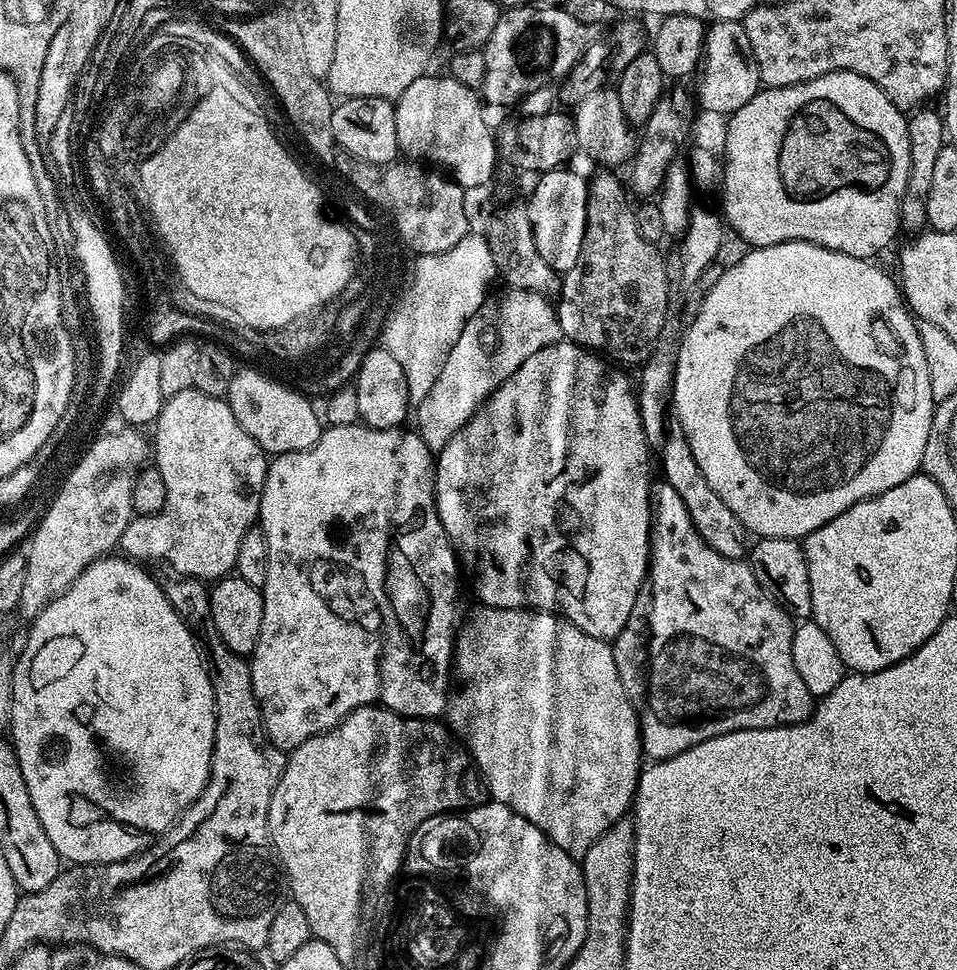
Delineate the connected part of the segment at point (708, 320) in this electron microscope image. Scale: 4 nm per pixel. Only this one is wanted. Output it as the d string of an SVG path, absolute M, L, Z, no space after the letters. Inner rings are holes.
M791 240L785 244L775 244L774 246L766 246L765 248L752 248L748 250L741 260L736 260L731 265L725 267L722 278L719 278L717 284L703 293L704 301L700 304L700 313L692 320L692 325L685 327L680 340L679 360L676 367L676 381L674 382L674 390L672 391L672 407L674 415L679 420L682 430L686 434L686 438L690 442L690 450L694 454L694 462L698 462L698 470L702 470L702 474L706 478L706 482L710 482L710 490L714 490L714 494L718 494L718 498L722 498L722 502L726 502L726 506L730 506L730 510L734 510L734 514L738 517L741 524L749 533L755 534L757 537L773 536L774 538L790 538L791 540L800 540L805 536L809 536L814 530L818 530L822 526L826 526L826 522L830 522L834 518L838 518L838 514L842 514L846 510L850 510L850 506L854 506L858 502L868 500L872 496L882 494L886 490L890 490L894 486L898 486L902 482L906 482L906 478L917 475L921 471L920 463L922 462L922 454L926 450L926 438L930 438L930 426L932 425L932 413L934 411L934 401L930 394L930 370L926 366L926 354L922 354L922 338L916 329L917 321L914 319L903 295L898 287L897 281L892 280L880 268L875 268L872 260L859 260L858 258L850 258L841 252L832 252L828 248L820 248L817 244L809 244L806 240ZM881 316L888 323L890 331L896 335L898 343L904 347L904 352L883 352L880 344L876 340L872 340L872 323Z

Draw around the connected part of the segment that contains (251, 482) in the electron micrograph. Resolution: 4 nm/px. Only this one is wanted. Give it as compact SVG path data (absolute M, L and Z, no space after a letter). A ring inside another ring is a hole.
M194 387L182 390L182 394L174 394L165 399L162 410L156 419L154 431L156 431L156 440L154 436L154 466L162 474L162 482L166 482L166 502L162 506L162 510L158 510L158 514L153 516L136 516L128 523L126 530L122 530L122 538L118 545L119 551L127 559L137 562L161 560L162 563L169 564L173 568L173 573L176 576L189 576L195 580L215 582L220 577L229 575L235 569L236 559L238 558L238 546L242 546L242 538L246 538L248 531L259 521L262 486L266 482L269 457L258 446L258 442L254 442L254 438L250 438L250 434L246 434L246 430L242 430L242 426L238 426L238 418L234 418L234 410L230 410L227 399L211 396L210 394L202 394L202 390Z

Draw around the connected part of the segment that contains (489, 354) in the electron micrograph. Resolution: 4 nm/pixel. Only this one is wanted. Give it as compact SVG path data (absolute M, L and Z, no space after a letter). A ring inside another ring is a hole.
M517 288L503 291L488 297L466 322L433 389L415 407L416 431L433 452L443 449L492 392L531 355L563 339L558 311L547 297Z

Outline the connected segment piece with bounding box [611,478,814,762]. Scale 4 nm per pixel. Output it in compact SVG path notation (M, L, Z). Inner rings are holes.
M662 478L652 485L652 533L648 543L648 575L644 577L638 590L638 598L634 602L634 610L630 610L630 618L626 618L626 626L611 641L614 654L614 666L618 666L618 678L622 678L622 686L626 686L626 694L636 708L636 716L640 719L640 746L643 755L649 761L669 760L671 756L690 750L690 746L698 746L698 742L706 742L718 734L730 734L734 730L747 728L777 728L800 724L812 717L814 698L810 690L802 683L798 670L794 670L794 658L790 654L794 621L785 612L783 606L754 578L752 565L744 560L731 560L718 550L714 550L698 534L690 514L686 510L686 502L678 498L674 486L670 486Z

